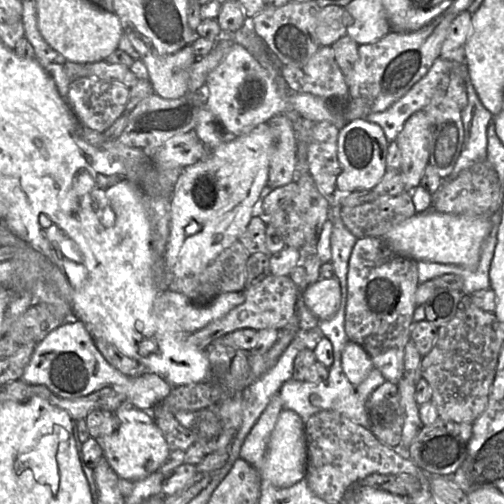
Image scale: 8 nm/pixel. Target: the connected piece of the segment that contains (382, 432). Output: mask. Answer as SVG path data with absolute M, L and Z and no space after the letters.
M385 381L367 400L370 430L385 445L397 448L401 444L404 411L400 404L398 385Z

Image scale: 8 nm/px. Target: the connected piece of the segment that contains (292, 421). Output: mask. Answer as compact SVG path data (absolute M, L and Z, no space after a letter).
M283 409L271 433L268 450L262 465L256 468L262 480L269 481L278 488L290 487L306 476L307 446L305 438L305 423L294 411Z

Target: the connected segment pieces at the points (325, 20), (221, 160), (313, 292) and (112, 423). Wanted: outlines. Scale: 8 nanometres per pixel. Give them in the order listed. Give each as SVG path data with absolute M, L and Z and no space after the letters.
M329 5L321 8L316 37L320 46L332 46L337 40L346 35L346 29L353 23L345 7Z
M268 122L261 123L248 133L222 142L211 150L210 155L181 170L170 198L170 235L164 255L164 267L172 279L178 280L201 272L244 233L253 217L254 206L268 185L273 144L273 132Z
M336 276L330 279L319 279L306 288L303 300L319 321L331 319L341 304L339 280Z
M122 404L113 412L105 411L101 434L97 439L102 446L103 456L119 478L133 482L158 471L171 452L151 412L130 404Z

